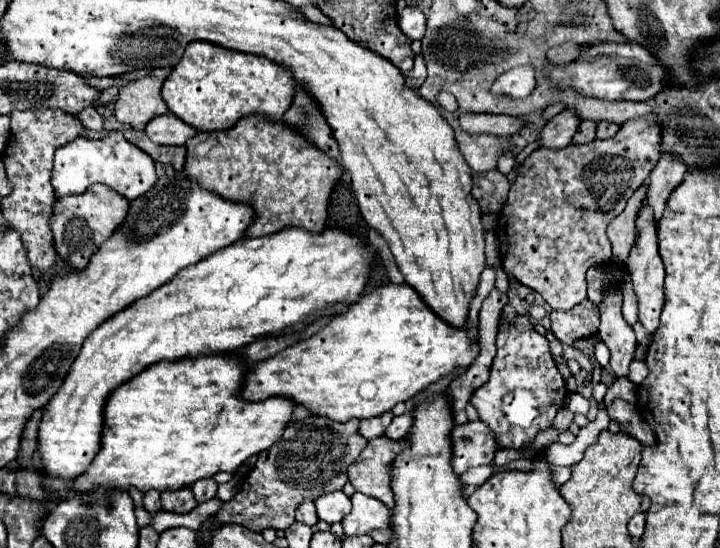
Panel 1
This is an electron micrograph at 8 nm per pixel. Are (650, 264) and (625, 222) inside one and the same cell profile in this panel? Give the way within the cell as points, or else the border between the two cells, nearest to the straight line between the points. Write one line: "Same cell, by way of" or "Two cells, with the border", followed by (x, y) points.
Two cells, with the border (626, 263), (631, 253), (631, 248), (634, 248), (635, 238), (637, 237), (636, 221), (638, 220), (641, 208), (644, 208), (645, 204)

